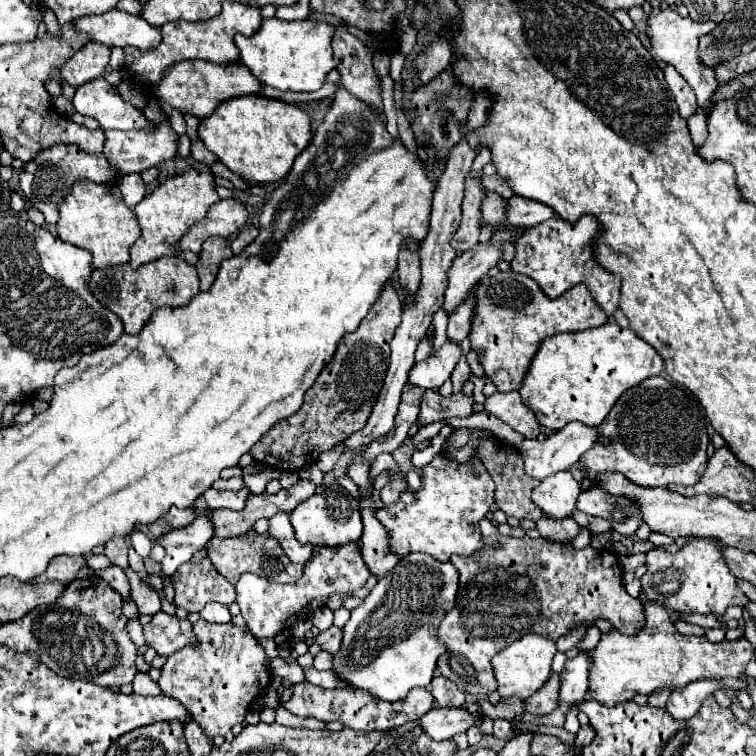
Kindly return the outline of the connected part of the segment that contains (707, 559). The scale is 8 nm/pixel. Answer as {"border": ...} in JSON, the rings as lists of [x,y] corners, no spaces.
{"border":[[[690,541],[676,553],[670,553],[664,547],[652,547],[646,553],[646,565],[648,571],[640,579],[646,599],[672,611],[722,617],[732,605],[748,605],[748,597],[738,589],[736,575],[728,569],[722,549],[714,541]]]}

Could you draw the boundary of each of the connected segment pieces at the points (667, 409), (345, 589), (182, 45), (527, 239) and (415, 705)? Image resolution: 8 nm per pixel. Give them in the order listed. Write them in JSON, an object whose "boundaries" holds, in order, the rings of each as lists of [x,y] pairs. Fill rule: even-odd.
{"boundaries":[[[[650,377],[636,385],[636,389],[628,389],[598,429],[606,443],[592,447],[580,459],[586,477],[608,471],[624,473],[636,485],[688,487],[696,485],[704,473],[708,461],[706,447],[710,443],[706,417],[692,391],[664,377]]],[[[360,541],[344,543],[338,547],[318,545],[314,547],[312,559],[304,565],[302,579],[294,585],[276,585],[258,575],[244,573],[236,583],[236,601],[242,609],[248,629],[256,637],[276,637],[288,631],[292,621],[306,617],[314,607],[324,607],[332,593],[354,593],[366,585],[370,569],[360,555]],[[312,607],[312,609],[310,609]]],[[[224,1],[222,5],[222,13],[210,21],[200,21],[200,23],[188,23],[184,19],[180,21],[172,21],[172,23],[166,23],[160,27],[162,31],[162,43],[154,49],[146,49],[146,51],[140,51],[140,49],[132,49],[132,47],[126,47],[124,49],[124,67],[130,71],[134,77],[144,77],[143,80],[148,86],[148,99],[156,99],[150,87],[160,83],[160,79],[164,77],[164,73],[174,65],[174,63],[180,63],[180,61],[186,61],[186,59],[206,59],[206,61],[212,61],[212,63],[220,63],[220,65],[226,65],[226,63],[234,63],[240,59],[238,55],[238,47],[234,45],[234,35],[236,33],[242,33],[244,37],[250,37],[254,35],[262,25],[262,15],[260,15],[260,9],[252,9],[248,5],[242,5],[238,1]]],[[[584,215],[576,223],[552,217],[536,227],[524,229],[520,239],[516,241],[516,259],[512,261],[512,271],[532,277],[550,299],[560,297],[566,289],[572,289],[578,283],[584,283],[588,285],[596,303],[608,315],[614,315],[620,301],[620,277],[616,277],[610,271],[604,271],[600,263],[594,259],[592,247],[598,237],[600,223],[592,215]]],[[[308,681],[292,685],[294,695],[290,701],[282,703],[284,709],[298,717],[314,717],[320,721],[340,721],[344,727],[360,729],[360,731],[384,731],[384,729],[396,729],[408,721],[418,721],[422,715],[426,715],[434,707],[434,697],[428,689],[412,689],[404,699],[400,701],[382,701],[374,697],[368,691],[360,689],[322,689]]]]}

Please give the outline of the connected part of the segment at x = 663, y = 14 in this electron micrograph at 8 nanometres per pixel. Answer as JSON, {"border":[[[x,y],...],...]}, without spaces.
{"border":[[[668,7],[668,9],[660,11],[660,13],[650,13],[648,15],[648,25],[646,25],[646,31],[644,31],[646,37],[648,37],[648,41],[650,41],[654,57],[660,59],[660,61],[664,61],[664,63],[668,63],[668,65],[672,65],[688,81],[688,85],[696,93],[700,109],[706,115],[710,115],[710,111],[714,107],[714,93],[718,89],[718,83],[714,79],[714,71],[700,61],[698,39],[704,37],[704,35],[708,35],[714,27],[716,27],[716,23],[712,21],[692,21],[690,17],[680,17],[674,9]]]}

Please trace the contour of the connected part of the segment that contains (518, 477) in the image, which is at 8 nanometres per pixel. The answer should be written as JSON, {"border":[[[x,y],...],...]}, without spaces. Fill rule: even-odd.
{"border":[[[484,439],[484,441],[470,441],[466,447],[456,449],[456,447],[446,447],[444,453],[448,453],[448,457],[452,457],[454,461],[464,463],[466,459],[472,459],[472,453],[486,465],[486,469],[490,471],[492,479],[495,483],[494,501],[498,505],[500,511],[506,513],[506,517],[514,517],[514,519],[532,519],[538,521],[542,519],[540,509],[536,509],[536,505],[532,505],[530,493],[532,489],[540,483],[534,477],[528,477],[524,471],[524,462],[522,455],[518,453],[518,449],[504,445],[502,441],[494,441],[494,439]]]}

